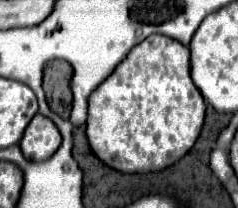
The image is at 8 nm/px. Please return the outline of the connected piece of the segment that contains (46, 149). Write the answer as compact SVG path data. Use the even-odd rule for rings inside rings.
M41 114L33 116L33 120L25 128L25 134L19 142L23 156L31 162L41 162L51 158L59 146L61 146L59 130L49 118Z

